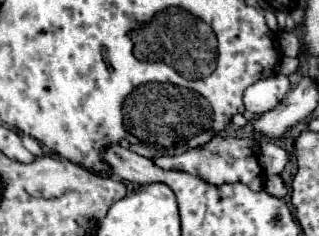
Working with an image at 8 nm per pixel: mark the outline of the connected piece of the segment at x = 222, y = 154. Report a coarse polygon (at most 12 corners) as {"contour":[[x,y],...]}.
{"contour":[[216,134],[202,148],[156,156],[214,186],[262,190],[264,172],[250,138]]}

